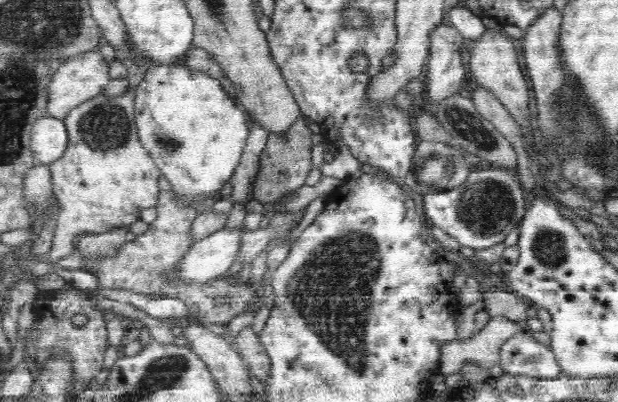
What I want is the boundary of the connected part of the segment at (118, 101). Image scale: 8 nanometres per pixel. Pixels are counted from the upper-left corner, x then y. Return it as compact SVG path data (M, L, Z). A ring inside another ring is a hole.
M130 89L118 96L99 93L66 114L67 148L61 158L48 165L59 212L47 264L57 265L62 258L72 256L75 237L130 226L140 220L143 209L157 204L161 173L139 140L134 98L135 91Z

